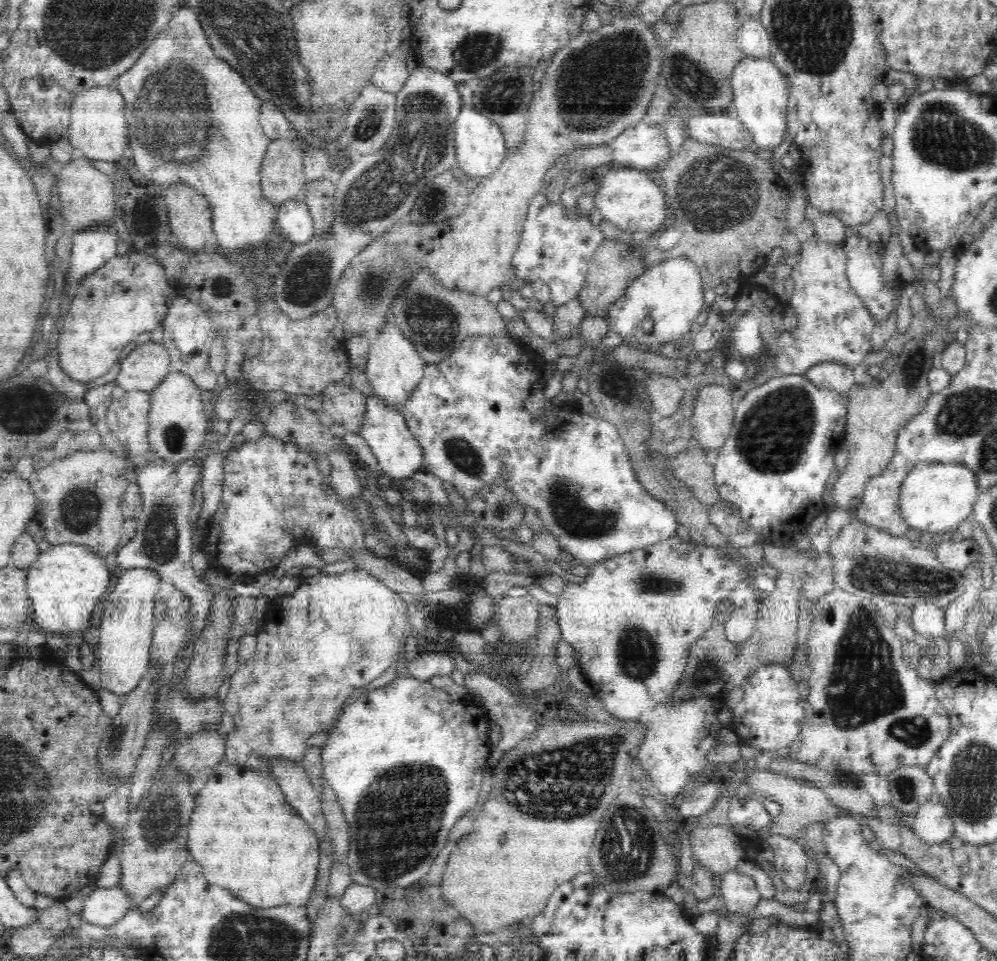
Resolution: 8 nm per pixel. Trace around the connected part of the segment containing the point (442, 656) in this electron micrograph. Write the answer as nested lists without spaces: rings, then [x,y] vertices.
[[[448,650],[440,652],[423,652],[414,659],[405,670],[405,674],[427,681],[431,676],[450,675],[457,667],[457,661],[450,657]]]

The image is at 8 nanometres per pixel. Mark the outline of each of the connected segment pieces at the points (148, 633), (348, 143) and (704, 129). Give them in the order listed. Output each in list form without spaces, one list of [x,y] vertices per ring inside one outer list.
[[[123,569],[116,588],[104,600],[106,612],[99,626],[96,656],[100,667],[102,688],[124,698],[145,676],[150,666],[155,597],[161,590],[158,573],[150,569]]]
[[[371,81],[364,85],[358,98],[346,116],[346,128],[338,137],[338,142],[345,148],[356,150],[360,156],[372,154],[381,149],[396,128],[396,93],[384,92]]]
[[[733,109],[690,117],[684,120],[684,130],[689,138],[732,150],[750,149],[754,144],[750,131],[746,130]]]

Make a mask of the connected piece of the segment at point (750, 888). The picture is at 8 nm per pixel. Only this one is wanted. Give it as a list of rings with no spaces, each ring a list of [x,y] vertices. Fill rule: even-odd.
[[[730,871],[722,874],[718,888],[720,898],[732,914],[748,914],[762,900],[762,895],[752,876]]]

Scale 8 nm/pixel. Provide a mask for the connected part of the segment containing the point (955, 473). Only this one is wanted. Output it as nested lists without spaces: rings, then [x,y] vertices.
[[[941,462],[918,463],[906,474],[901,484],[900,494],[898,494],[900,515],[908,523],[909,528],[920,531],[925,539],[932,539],[940,533],[956,529],[960,522],[972,517],[973,504],[979,497],[979,491],[976,475],[966,465]]]

